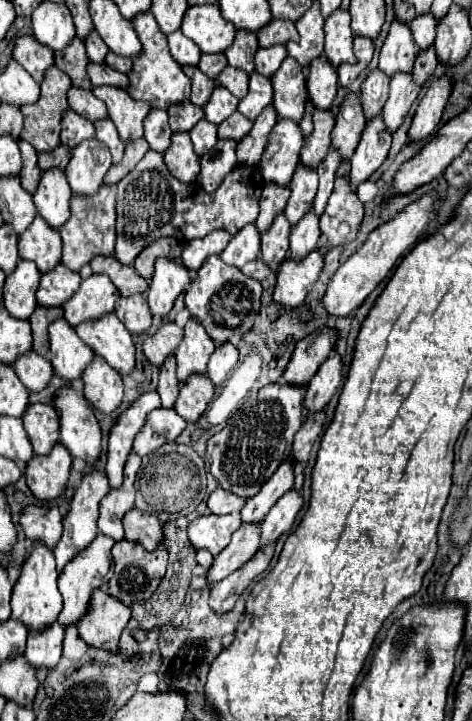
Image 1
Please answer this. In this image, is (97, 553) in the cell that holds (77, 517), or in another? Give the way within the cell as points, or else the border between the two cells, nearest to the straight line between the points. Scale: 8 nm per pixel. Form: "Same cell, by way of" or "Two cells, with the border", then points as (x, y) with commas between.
Two cells, with the border (59, 575), (62, 573), (65, 565), (73, 561), (82, 550), (88, 549), (89, 545), (93, 544), (94, 538), (100, 534)

